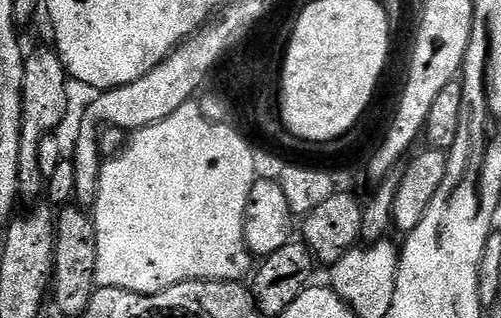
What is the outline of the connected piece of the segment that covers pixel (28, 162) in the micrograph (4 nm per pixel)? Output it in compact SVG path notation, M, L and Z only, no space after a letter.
M39 48L28 53L24 59L25 76L22 84L22 136L18 160L20 197L26 201L35 199L45 188L45 179L39 166L38 146L44 136L50 135L61 122L67 108L65 86L68 79L58 53Z

